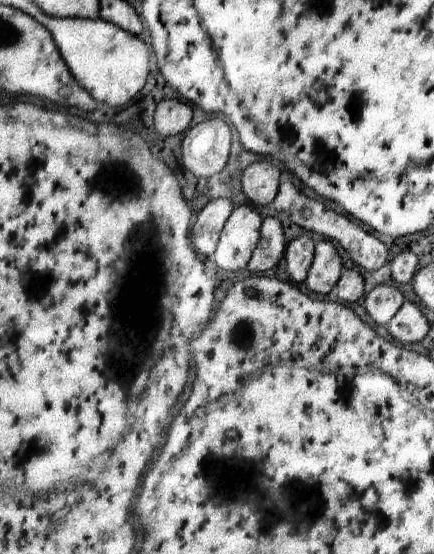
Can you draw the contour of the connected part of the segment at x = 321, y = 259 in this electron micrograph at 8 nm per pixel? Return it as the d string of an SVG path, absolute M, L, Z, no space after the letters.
M328 241L315 243L314 257L309 267L305 286L315 294L329 294L341 276L341 257Z

